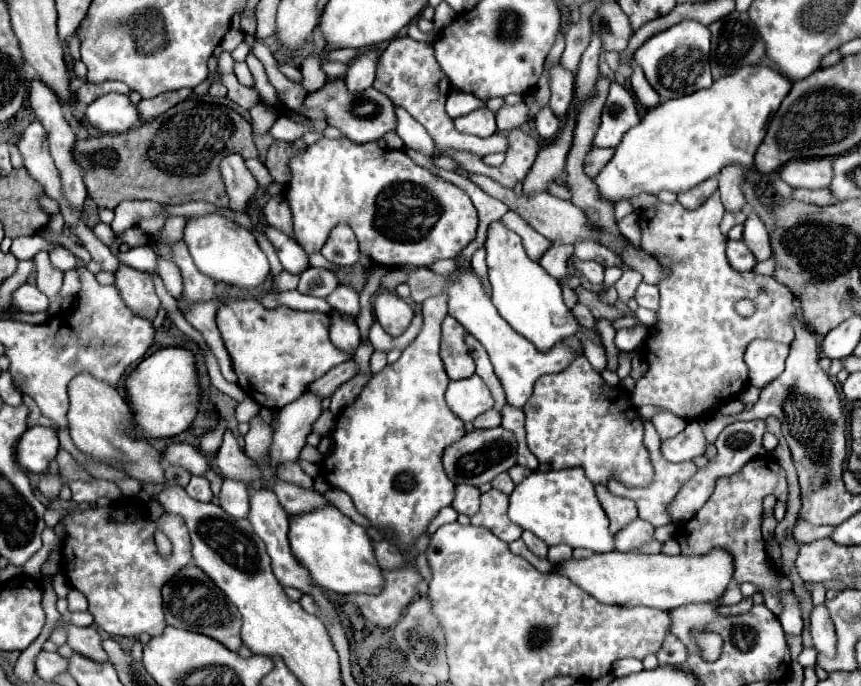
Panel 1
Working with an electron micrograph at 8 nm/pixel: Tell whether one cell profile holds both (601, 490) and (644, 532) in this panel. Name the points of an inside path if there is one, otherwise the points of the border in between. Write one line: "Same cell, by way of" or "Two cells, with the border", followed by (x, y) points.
Two cells, with the border (614, 535), (616, 535), (616, 532), (618, 532), (620, 528), (624, 528), (626, 524), (629, 524), (633, 519), (636, 519), (638, 517)

